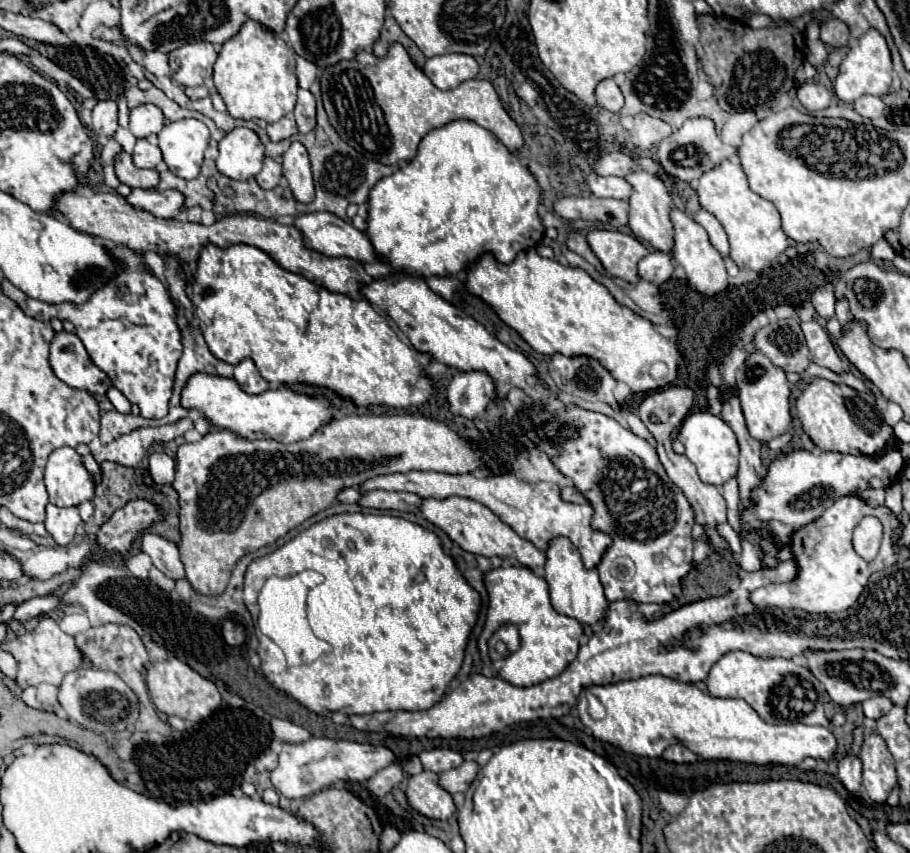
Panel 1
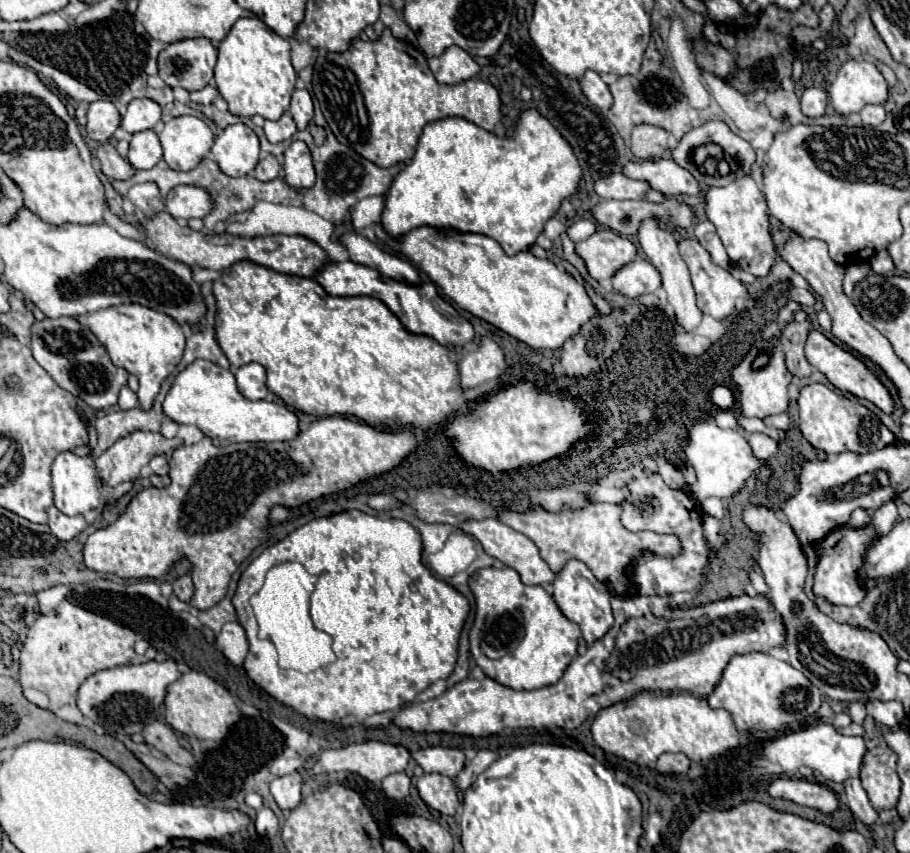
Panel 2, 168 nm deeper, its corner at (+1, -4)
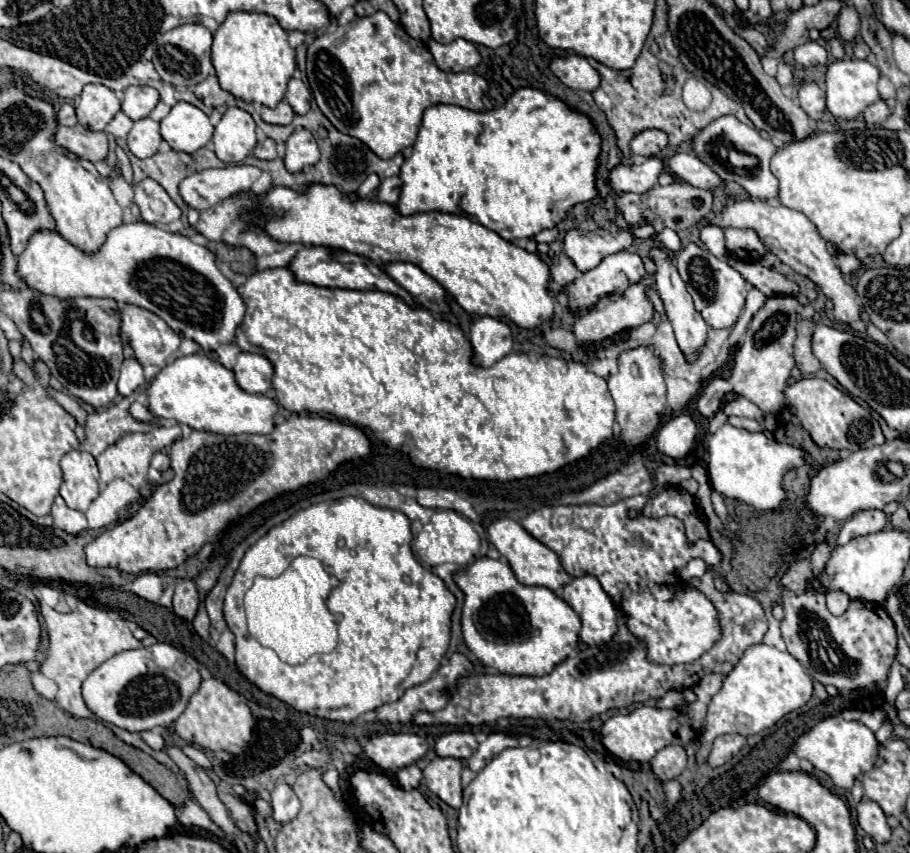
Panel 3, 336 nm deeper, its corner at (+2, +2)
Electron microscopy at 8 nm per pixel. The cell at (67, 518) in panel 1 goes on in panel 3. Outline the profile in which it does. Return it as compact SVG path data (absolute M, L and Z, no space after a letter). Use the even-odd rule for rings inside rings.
M58 495L54 505L52 505L52 519L54 519L54 527L66 531L66 533L80 533L82 529L88 527L88 521L86 521L86 515L80 513L80 511L74 511L74 509L68 509L64 505L64 499Z

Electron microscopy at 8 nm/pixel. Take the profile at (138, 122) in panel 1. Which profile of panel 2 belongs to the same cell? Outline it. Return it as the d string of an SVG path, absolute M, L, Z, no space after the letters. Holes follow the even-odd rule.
M133 99L121 121L121 127L127 133L137 133L137 131L153 129L159 119L161 119L159 103L155 103L153 99Z

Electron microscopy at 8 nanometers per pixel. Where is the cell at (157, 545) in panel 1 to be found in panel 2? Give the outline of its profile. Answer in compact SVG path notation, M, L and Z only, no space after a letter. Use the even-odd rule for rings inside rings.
M189 575L179 577L177 581L173 581L173 593L179 597L179 601L189 603L193 597L193 581Z

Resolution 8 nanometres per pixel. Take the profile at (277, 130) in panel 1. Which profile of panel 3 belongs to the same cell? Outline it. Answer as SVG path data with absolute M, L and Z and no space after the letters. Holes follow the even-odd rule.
M280 101L280 105L274 107L274 109L262 107L260 115L262 115L262 119L264 119L266 123L270 123L270 125L290 125L294 119L294 111L292 107L288 105L288 101Z

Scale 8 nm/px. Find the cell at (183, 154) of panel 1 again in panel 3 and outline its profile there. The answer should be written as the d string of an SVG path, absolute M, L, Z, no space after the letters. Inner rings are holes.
M176 103L160 121L160 133L174 151L194 153L212 139L214 125L198 107L190 103Z

